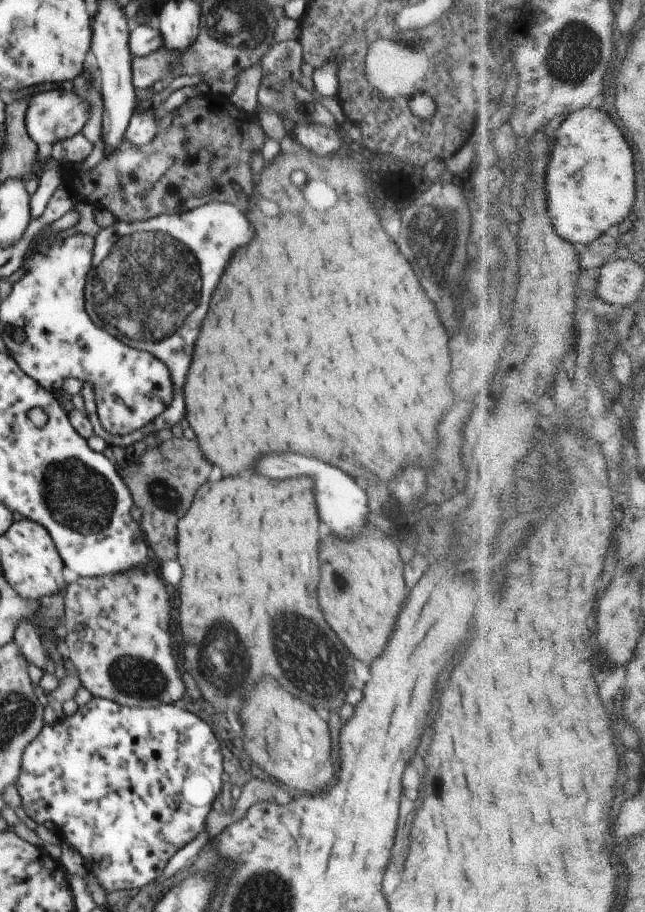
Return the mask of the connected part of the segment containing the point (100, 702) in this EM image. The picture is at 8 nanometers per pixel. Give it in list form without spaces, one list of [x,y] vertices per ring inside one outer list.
[[[93,696],[86,705],[79,706],[74,714],[42,727],[38,736],[24,749],[22,767],[14,784],[21,798],[21,806],[30,820],[36,824],[52,826],[59,833],[61,840],[84,858],[85,866],[90,868],[89,872],[96,876],[106,892],[114,892],[114,890],[130,890],[130,888],[141,889],[142,886],[155,882],[156,878],[164,872],[168,860],[205,830],[206,816],[213,809],[212,804],[221,792],[222,774],[225,773],[223,770],[219,740],[208,723],[197,715],[173,703],[150,708],[129,707]]]

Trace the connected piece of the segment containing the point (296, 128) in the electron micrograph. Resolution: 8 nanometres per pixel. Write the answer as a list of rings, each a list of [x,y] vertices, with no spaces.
[[[298,123],[288,126],[288,128],[295,134],[294,139],[299,148],[302,144],[304,148],[308,148],[310,152],[316,152],[320,156],[336,152],[342,144],[336,129],[322,123]]]

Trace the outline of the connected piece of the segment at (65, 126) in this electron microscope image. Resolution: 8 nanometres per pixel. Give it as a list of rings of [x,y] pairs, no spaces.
[[[58,88],[32,96],[25,114],[25,125],[30,138],[38,147],[44,144],[52,146],[54,143],[80,133],[88,119],[89,102],[72,91]]]

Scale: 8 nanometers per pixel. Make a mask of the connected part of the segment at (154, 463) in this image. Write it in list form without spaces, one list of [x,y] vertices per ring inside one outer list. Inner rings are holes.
[[[174,437],[157,448],[148,448],[141,457],[131,457],[125,470],[117,470],[131,492],[133,504],[142,510],[142,519],[138,523],[145,534],[152,558],[157,564],[176,559],[177,522],[186,514],[196,490],[208,480],[212,472],[212,464],[202,458],[198,442]]]

